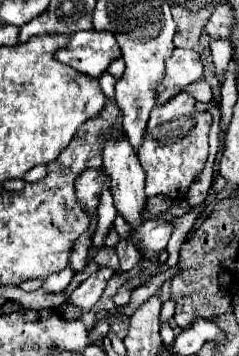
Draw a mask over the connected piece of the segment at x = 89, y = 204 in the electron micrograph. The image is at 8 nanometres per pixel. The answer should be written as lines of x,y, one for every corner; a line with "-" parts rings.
92,168
92,170
84,170
84,174
76,176
76,186
74,186
76,200
80,202
80,206
84,206
84,212
88,212
90,218
96,216
96,206
98,206
102,186
110,186
110,180
102,170

